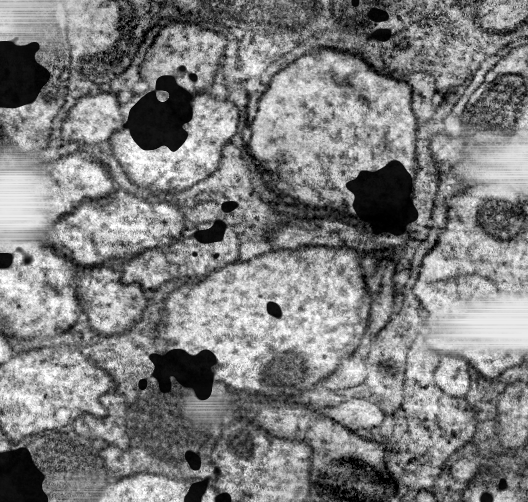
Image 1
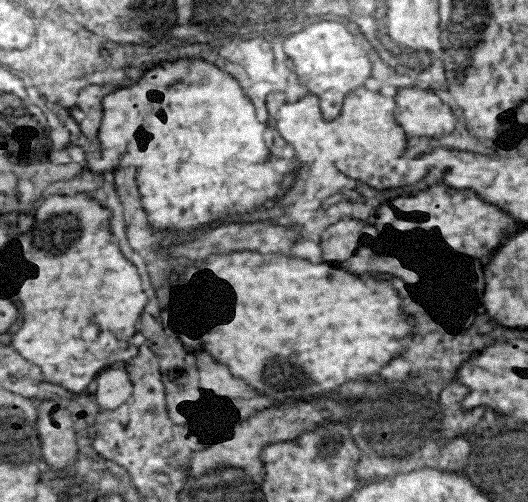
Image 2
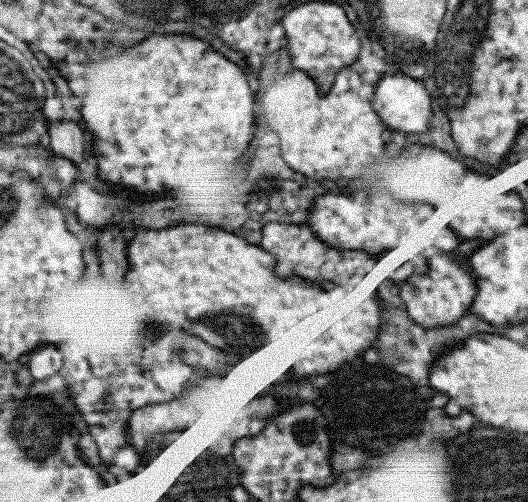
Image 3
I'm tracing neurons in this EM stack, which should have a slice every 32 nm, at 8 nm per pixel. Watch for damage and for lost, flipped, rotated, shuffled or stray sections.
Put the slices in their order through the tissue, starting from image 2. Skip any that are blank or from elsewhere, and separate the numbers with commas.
2, 1, 3

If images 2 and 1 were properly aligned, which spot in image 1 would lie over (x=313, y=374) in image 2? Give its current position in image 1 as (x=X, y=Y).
(x=252, y=374)

